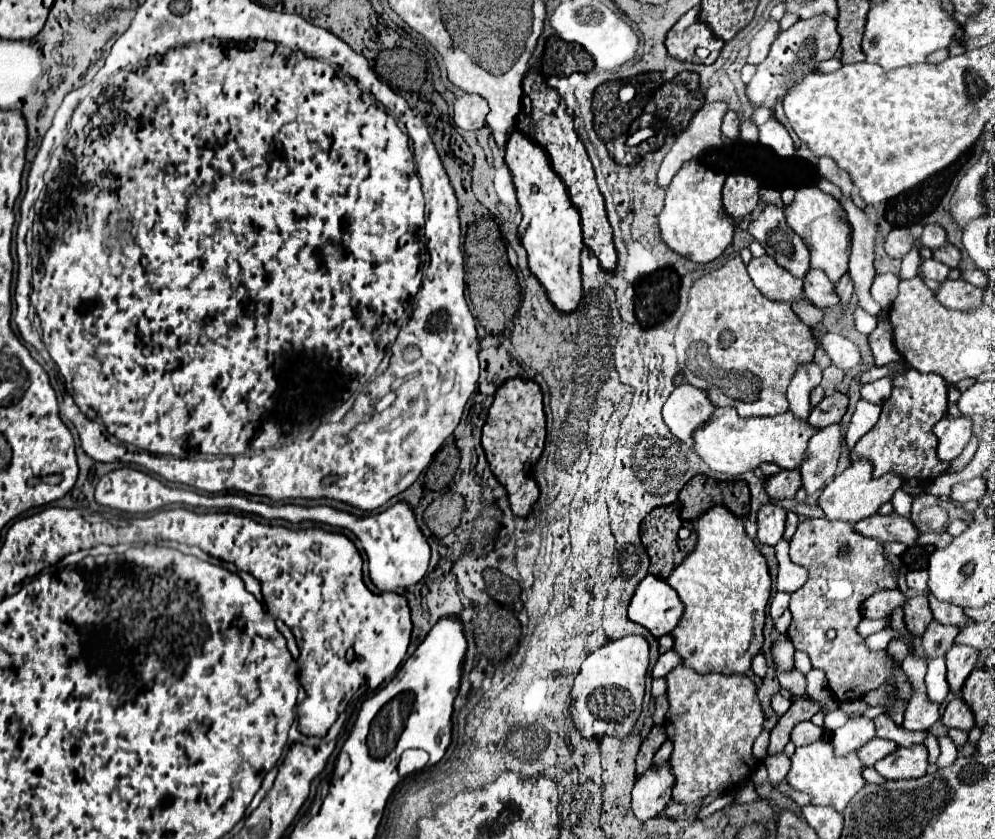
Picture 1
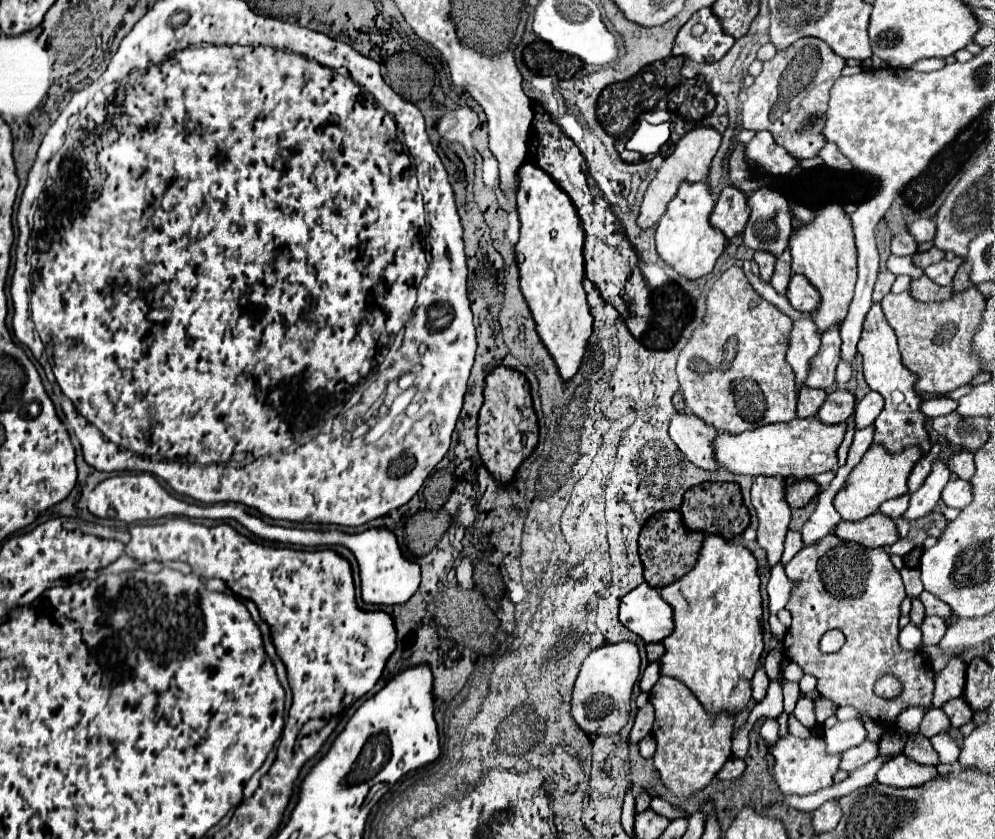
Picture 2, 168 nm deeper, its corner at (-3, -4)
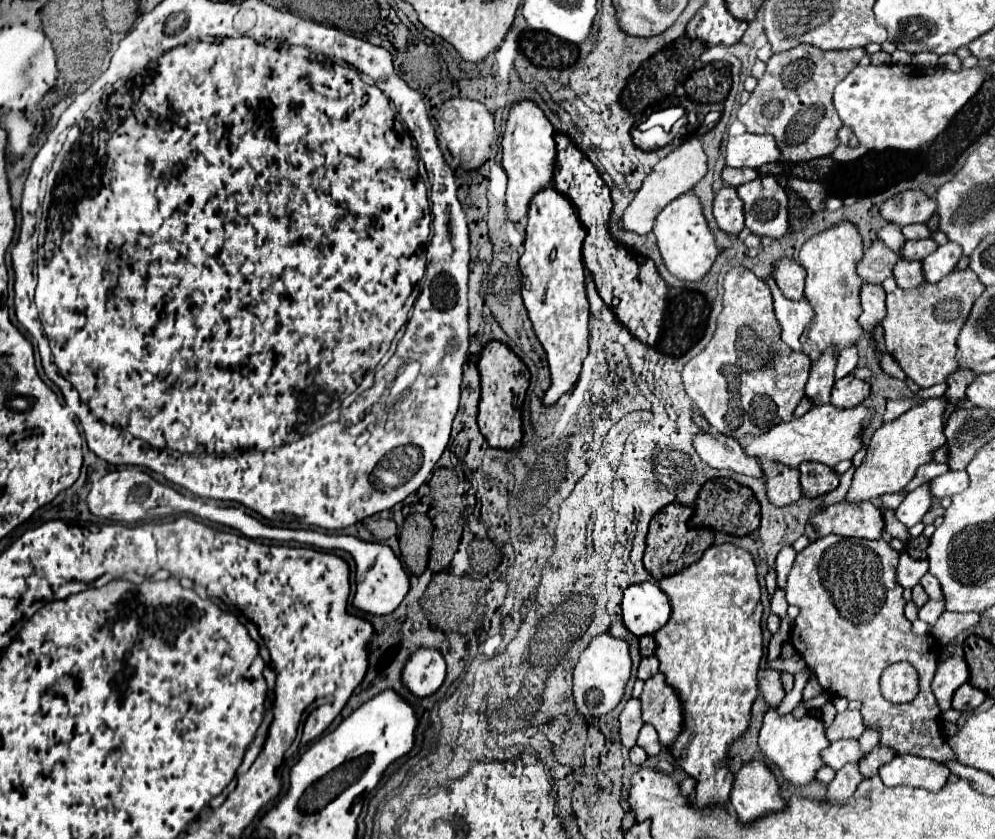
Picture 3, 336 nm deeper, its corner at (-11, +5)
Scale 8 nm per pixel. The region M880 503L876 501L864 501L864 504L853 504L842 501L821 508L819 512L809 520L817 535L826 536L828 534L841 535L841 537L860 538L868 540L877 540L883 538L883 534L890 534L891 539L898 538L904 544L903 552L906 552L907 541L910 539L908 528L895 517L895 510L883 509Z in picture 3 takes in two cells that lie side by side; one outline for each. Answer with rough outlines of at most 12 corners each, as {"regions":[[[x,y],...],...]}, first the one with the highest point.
{"regions":[[[842,501],[809,520],[817,535],[883,538],[876,501]],[[883,509],[884,530],[891,539],[898,538],[905,546],[910,539],[908,528],[898,521],[895,510]]]}

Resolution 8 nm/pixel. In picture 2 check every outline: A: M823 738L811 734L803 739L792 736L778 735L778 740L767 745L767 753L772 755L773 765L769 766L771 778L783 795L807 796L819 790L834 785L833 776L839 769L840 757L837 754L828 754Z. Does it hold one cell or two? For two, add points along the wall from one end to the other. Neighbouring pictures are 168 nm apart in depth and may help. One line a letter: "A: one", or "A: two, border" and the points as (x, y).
A: one

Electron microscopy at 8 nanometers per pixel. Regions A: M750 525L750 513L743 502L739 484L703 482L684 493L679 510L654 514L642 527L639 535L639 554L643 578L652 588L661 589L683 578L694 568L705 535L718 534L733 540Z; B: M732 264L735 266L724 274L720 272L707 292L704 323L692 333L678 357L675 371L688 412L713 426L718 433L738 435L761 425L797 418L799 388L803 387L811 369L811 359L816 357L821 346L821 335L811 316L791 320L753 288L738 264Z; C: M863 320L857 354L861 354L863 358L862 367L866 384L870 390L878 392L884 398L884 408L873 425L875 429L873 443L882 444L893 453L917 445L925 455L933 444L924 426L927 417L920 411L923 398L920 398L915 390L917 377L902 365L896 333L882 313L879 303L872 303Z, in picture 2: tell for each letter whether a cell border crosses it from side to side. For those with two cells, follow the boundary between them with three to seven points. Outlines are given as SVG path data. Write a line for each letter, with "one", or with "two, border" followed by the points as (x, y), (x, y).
A: two, border (679, 510), (682, 522), (689, 529), (701, 531), (705, 534)
B: two, border (792, 320), (787, 336), (785, 361), (792, 370), (795, 384), (798, 388)
C: one

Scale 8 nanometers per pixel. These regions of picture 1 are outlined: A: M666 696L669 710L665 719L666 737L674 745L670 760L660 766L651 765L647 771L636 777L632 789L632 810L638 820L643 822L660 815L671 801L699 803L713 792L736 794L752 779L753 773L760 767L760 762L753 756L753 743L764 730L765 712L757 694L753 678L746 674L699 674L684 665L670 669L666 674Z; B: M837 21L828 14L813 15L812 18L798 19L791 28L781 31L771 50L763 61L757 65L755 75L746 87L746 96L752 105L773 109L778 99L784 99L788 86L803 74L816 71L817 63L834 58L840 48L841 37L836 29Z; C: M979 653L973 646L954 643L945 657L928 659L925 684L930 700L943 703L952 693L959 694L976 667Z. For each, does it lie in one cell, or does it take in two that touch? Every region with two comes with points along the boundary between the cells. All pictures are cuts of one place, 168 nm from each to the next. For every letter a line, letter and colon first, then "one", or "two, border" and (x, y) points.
A: two, border (670, 760), (669, 763), (675, 776), (671, 797), (673, 800)
B: one
C: two, border (945, 657), (946, 681), (951, 693)

